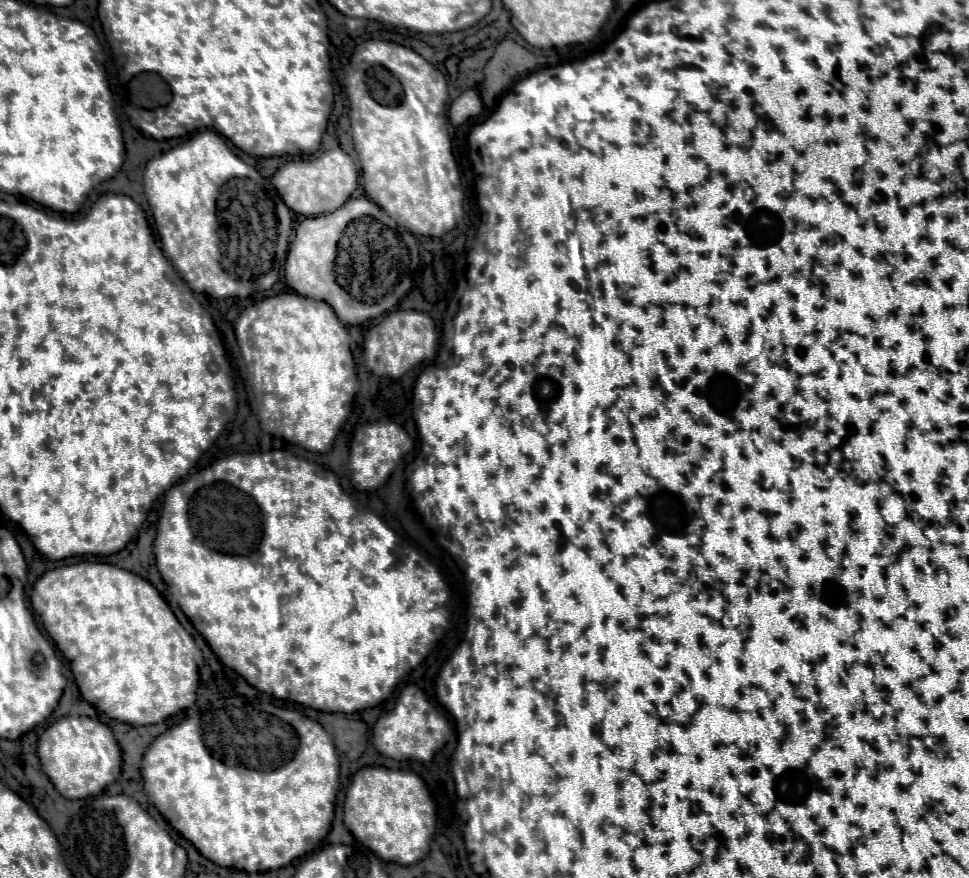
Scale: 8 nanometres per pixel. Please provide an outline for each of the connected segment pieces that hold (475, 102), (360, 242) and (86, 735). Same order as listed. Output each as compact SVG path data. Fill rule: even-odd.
M469 88L459 98L453 100L453 104L449 108L449 120L453 126L461 126L469 118L481 114L481 110L483 110L483 102L481 102L477 90Z
M361 196L361 198L349 200L347 204L343 204L341 208L337 208L331 214L305 218L299 224L295 240L287 254L285 278L287 278L287 284L297 294L301 294L305 298L327 302L343 324L355 326L355 324L367 322L369 318L377 318L377 316L397 308L399 300L411 288L411 274L419 262L417 246L419 246L417 238L411 232L407 232L403 228L403 234L399 234L397 222L391 220L391 216L387 216L387 212L381 206L377 206L373 200ZM349 224L351 224L351 248L339 248L343 232Z
M65 716L51 724L37 742L43 772L65 798L87 798L103 792L121 774L121 748L111 728L89 716Z

